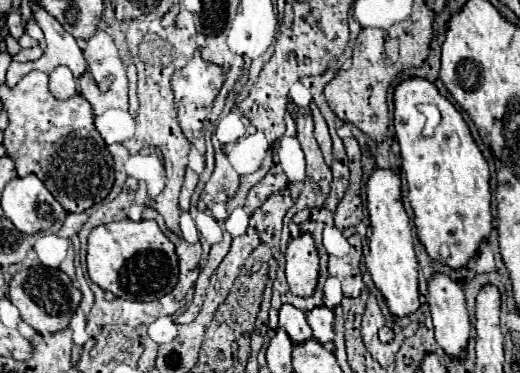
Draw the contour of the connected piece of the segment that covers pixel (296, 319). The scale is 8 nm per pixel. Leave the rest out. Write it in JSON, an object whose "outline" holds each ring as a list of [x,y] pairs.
{"outline":[[[284,304],[280,308],[280,326],[286,330],[292,344],[304,344],[306,340],[312,338],[312,330],[306,322],[306,314],[290,304]]]}

